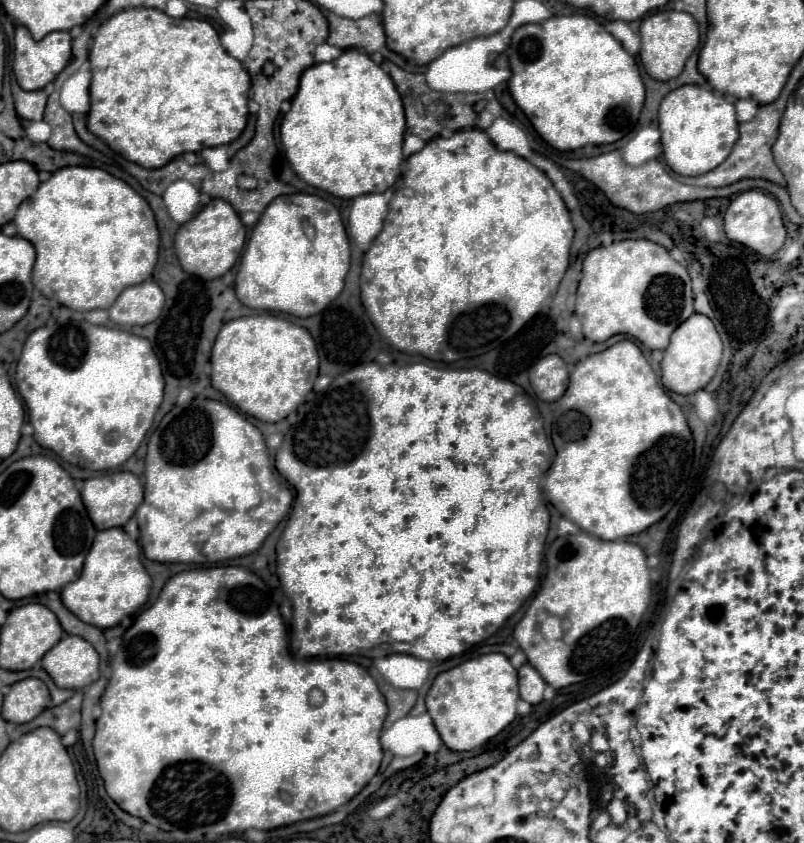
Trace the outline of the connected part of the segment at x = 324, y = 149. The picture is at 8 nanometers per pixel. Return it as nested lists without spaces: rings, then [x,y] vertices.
[[[346,49],[330,63],[316,63],[300,77],[300,89],[280,125],[286,157],[300,179],[336,197],[382,193],[400,175],[404,107],[394,81],[366,53]]]

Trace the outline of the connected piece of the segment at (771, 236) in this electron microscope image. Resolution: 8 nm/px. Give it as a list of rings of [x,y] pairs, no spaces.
[[[756,189],[740,193],[730,203],[730,207],[726,209],[726,215],[724,215],[724,229],[726,229],[728,239],[742,243],[744,247],[752,249],[754,253],[758,253],[762,257],[776,253],[786,239],[786,229],[784,229],[780,207],[778,207],[776,199],[762,191],[756,191]]]

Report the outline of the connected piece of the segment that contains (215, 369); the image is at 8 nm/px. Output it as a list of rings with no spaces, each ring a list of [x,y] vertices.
[[[252,315],[222,325],[212,347],[212,385],[242,413],[276,423],[296,411],[318,377],[318,351],[308,329],[276,315]]]

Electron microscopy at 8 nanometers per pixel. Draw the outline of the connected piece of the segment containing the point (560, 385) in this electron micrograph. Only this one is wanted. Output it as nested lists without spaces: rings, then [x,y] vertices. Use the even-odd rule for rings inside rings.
[[[546,355],[530,369],[530,385],[542,401],[556,401],[568,387],[568,369],[560,355]]]

